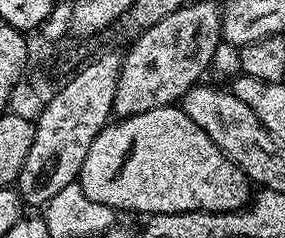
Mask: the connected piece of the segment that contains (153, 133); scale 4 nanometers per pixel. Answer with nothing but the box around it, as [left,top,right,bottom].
[77,106,253,215]

